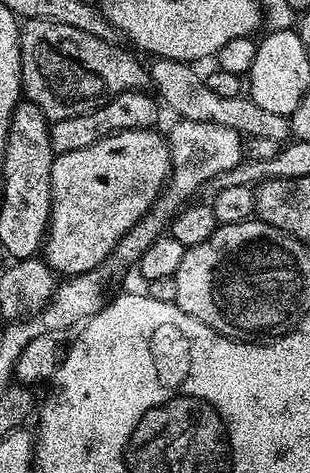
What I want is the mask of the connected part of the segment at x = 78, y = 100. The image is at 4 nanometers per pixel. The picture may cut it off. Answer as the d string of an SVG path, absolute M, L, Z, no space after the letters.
M46 18L23 21L18 35L22 57L22 88L50 122L68 120L100 108L120 92L151 85L147 67L122 44L98 39L80 28Z

